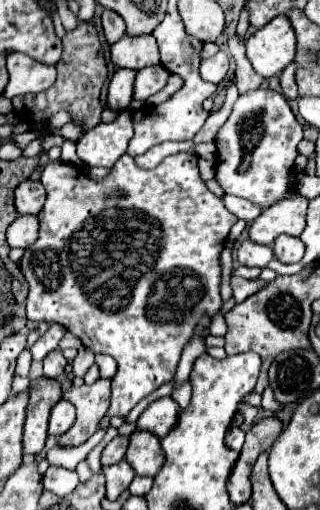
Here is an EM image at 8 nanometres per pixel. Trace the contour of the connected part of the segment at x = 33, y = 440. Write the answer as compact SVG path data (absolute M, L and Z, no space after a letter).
M38 378L30 382L30 400L26 406L26 424L24 424L24 452L38 454L44 448L48 436L48 416L50 408L62 398L62 386L54 378Z

